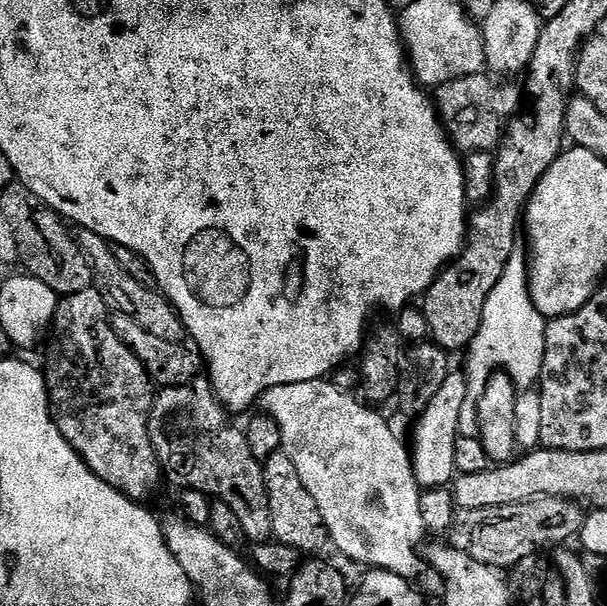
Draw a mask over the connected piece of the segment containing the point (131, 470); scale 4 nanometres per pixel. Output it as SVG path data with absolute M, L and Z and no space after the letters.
M98 287L95 288L83 288L72 296L64 295L59 301L55 323L49 332L51 349L47 352L47 368L45 367L47 397L51 399L51 414L55 417L55 425L73 446L73 450L86 462L89 470L93 470L97 478L118 492L125 493L130 500L143 502L146 501L146 496L151 496L158 490L159 480L161 484L164 479L147 429L147 419L151 416L157 392L138 351L115 333L112 313L107 313L108 297Z

